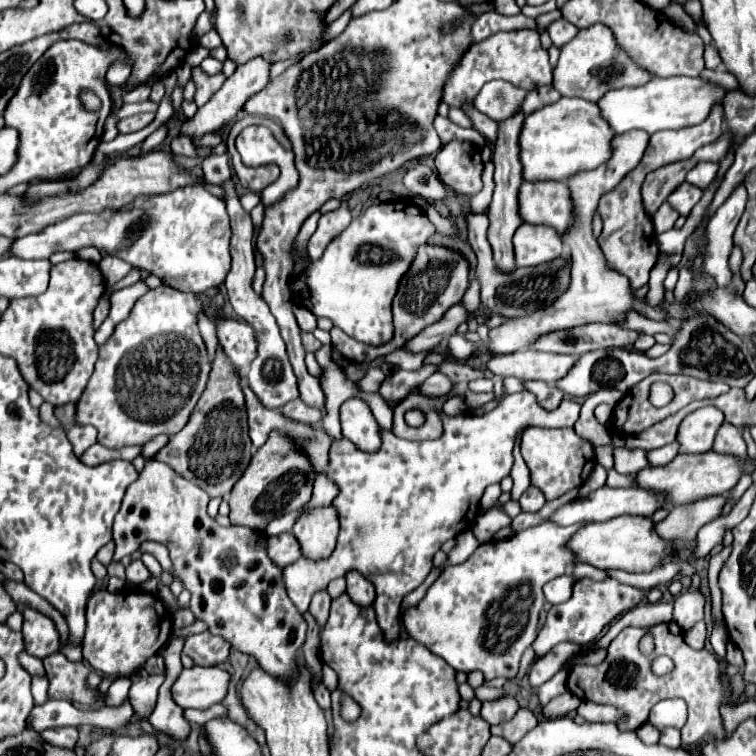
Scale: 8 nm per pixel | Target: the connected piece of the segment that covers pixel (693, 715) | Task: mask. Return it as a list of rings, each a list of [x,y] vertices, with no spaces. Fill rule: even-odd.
[[[675,622],[657,624],[657,626],[651,626],[649,630],[623,628],[611,642],[607,650],[607,658],[601,664],[571,666],[569,676],[567,676],[567,688],[579,700],[589,700],[597,704],[613,704],[617,708],[623,708],[627,712],[627,720],[617,724],[619,730],[637,730],[639,726],[647,722],[649,710],[659,700],[677,696],[687,702],[687,710],[689,710],[689,718],[683,726],[683,746],[691,746],[705,736],[713,736],[715,740],[725,740],[727,736],[723,728],[723,718],[719,714],[719,708],[725,700],[725,686],[721,682],[719,662],[707,650],[689,648],[683,640],[683,630]],[[647,632],[653,636],[653,642],[655,642],[655,650],[649,656],[641,654],[639,650],[639,640]],[[661,654],[667,654],[675,662],[675,670],[667,676],[653,676],[651,662]]]

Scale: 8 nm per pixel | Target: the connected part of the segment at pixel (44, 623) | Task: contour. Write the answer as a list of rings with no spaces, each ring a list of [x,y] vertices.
[[[25,608],[23,612],[23,640],[25,650],[31,656],[45,658],[51,652],[61,650],[61,638],[53,624],[53,620],[33,608]]]

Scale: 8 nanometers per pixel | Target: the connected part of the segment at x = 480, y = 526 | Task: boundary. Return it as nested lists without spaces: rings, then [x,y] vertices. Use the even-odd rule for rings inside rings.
[[[495,502],[483,516],[477,518],[475,526],[473,526],[473,534],[477,536],[477,540],[483,544],[483,542],[491,542],[493,540],[493,534],[511,524],[511,516],[503,510],[503,504],[501,502]]]

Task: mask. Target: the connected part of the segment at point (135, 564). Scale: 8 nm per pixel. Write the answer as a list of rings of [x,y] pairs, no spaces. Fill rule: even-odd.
[[[133,560],[129,566],[127,566],[127,580],[133,582],[133,584],[141,584],[145,580],[151,578],[151,572],[147,570],[147,566],[141,562],[141,560]]]

